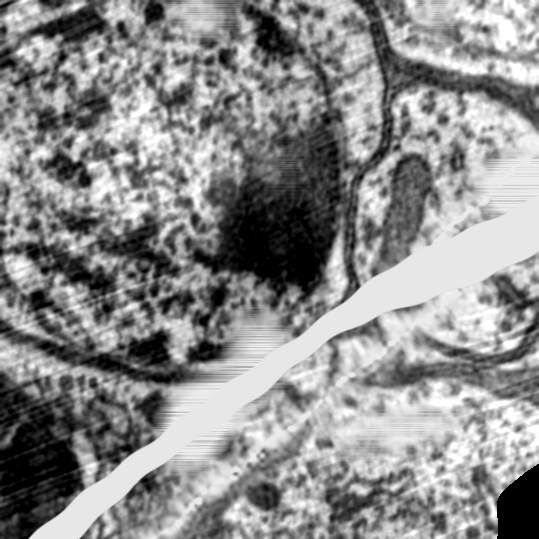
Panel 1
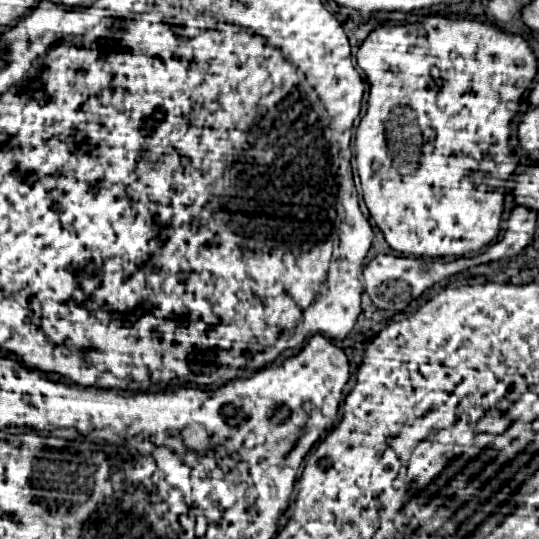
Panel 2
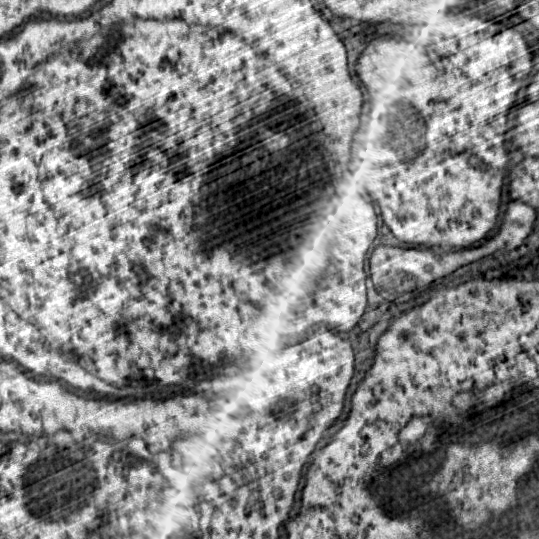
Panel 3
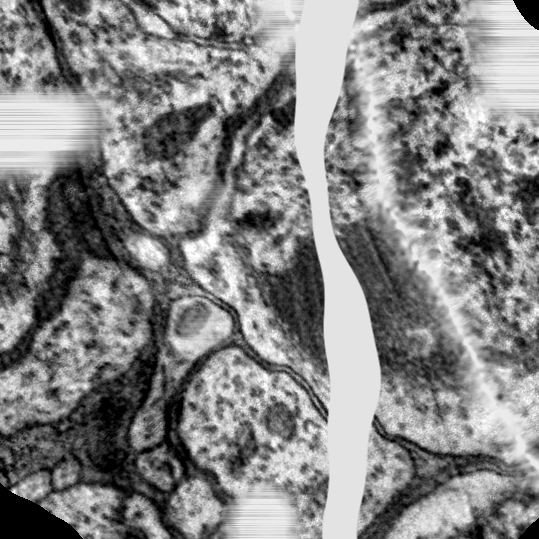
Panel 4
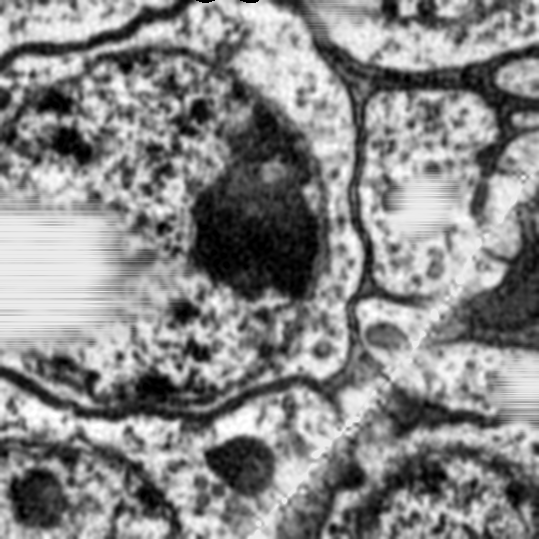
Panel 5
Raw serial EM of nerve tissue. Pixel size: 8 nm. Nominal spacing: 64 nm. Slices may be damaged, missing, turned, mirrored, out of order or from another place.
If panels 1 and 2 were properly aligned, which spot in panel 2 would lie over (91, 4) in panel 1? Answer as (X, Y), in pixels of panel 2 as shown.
(41, 55)

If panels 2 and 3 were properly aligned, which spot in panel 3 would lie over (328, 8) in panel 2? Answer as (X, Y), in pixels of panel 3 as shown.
(324, 16)

